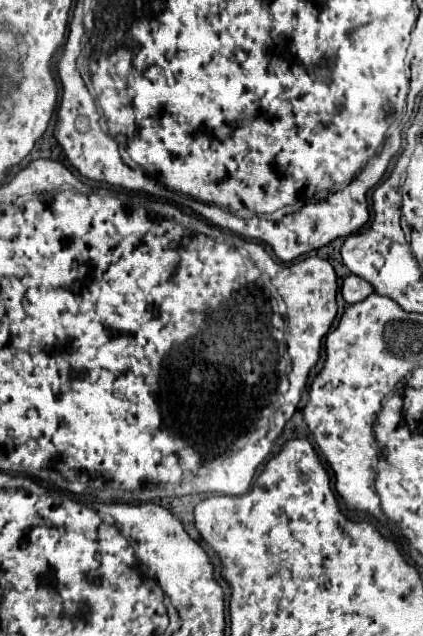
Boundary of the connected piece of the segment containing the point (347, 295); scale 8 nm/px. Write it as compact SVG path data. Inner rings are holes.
M349 275L349 277L343 279L341 295L343 295L343 299L345 299L347 303L351 303L351 305L367 299L371 293L373 293L373 287L371 287L365 279L361 279L361 277L357 277L357 275Z

